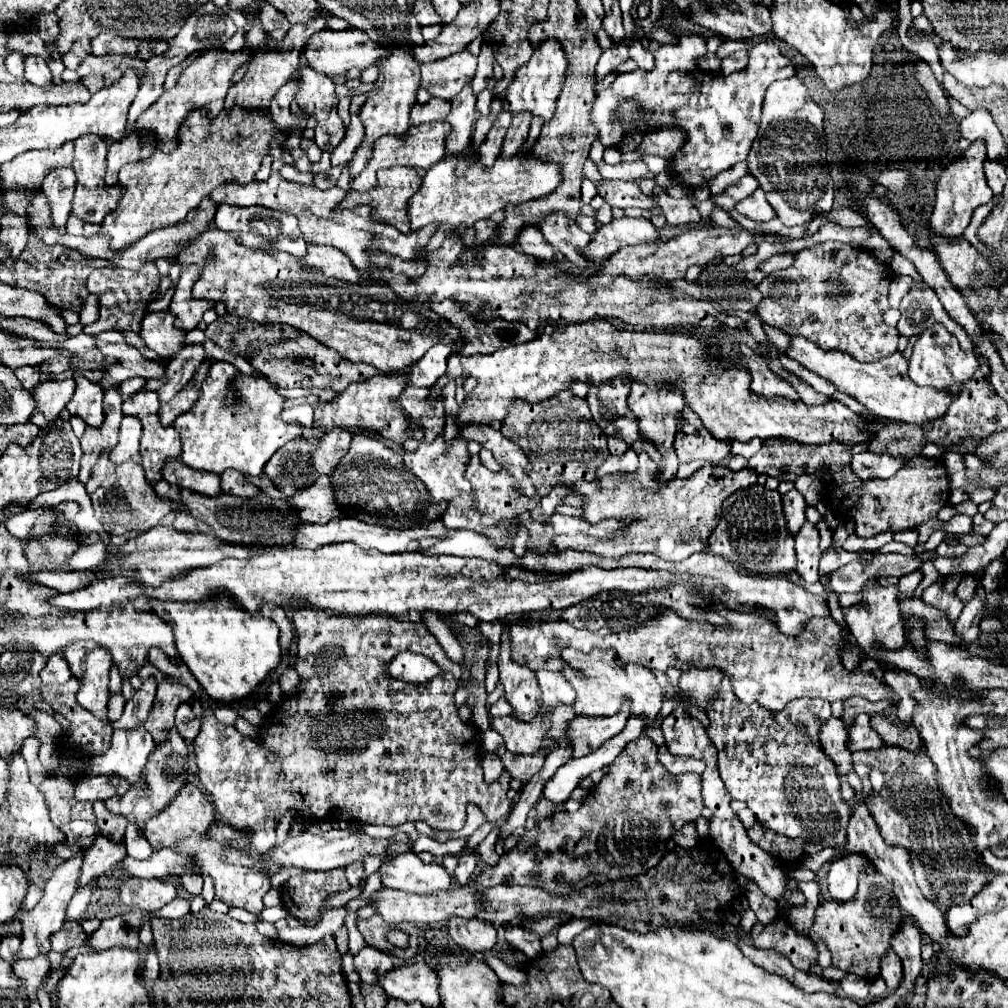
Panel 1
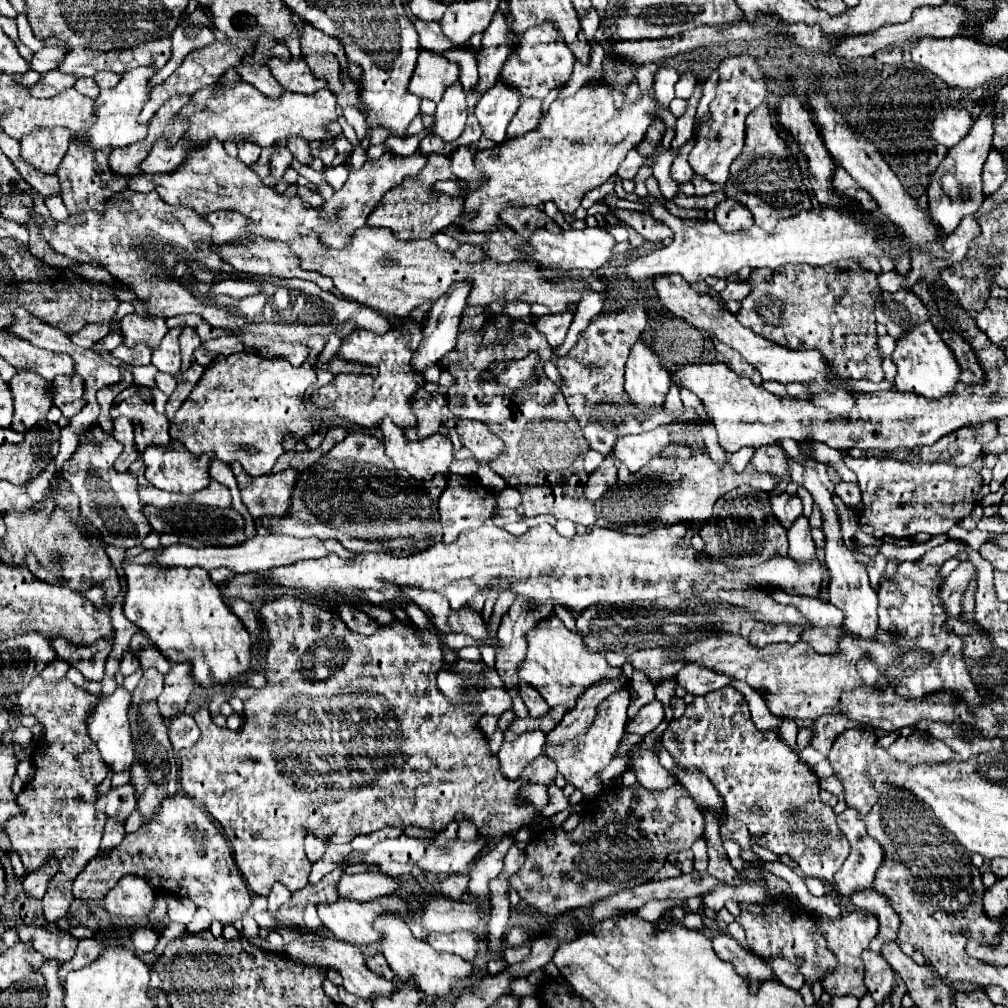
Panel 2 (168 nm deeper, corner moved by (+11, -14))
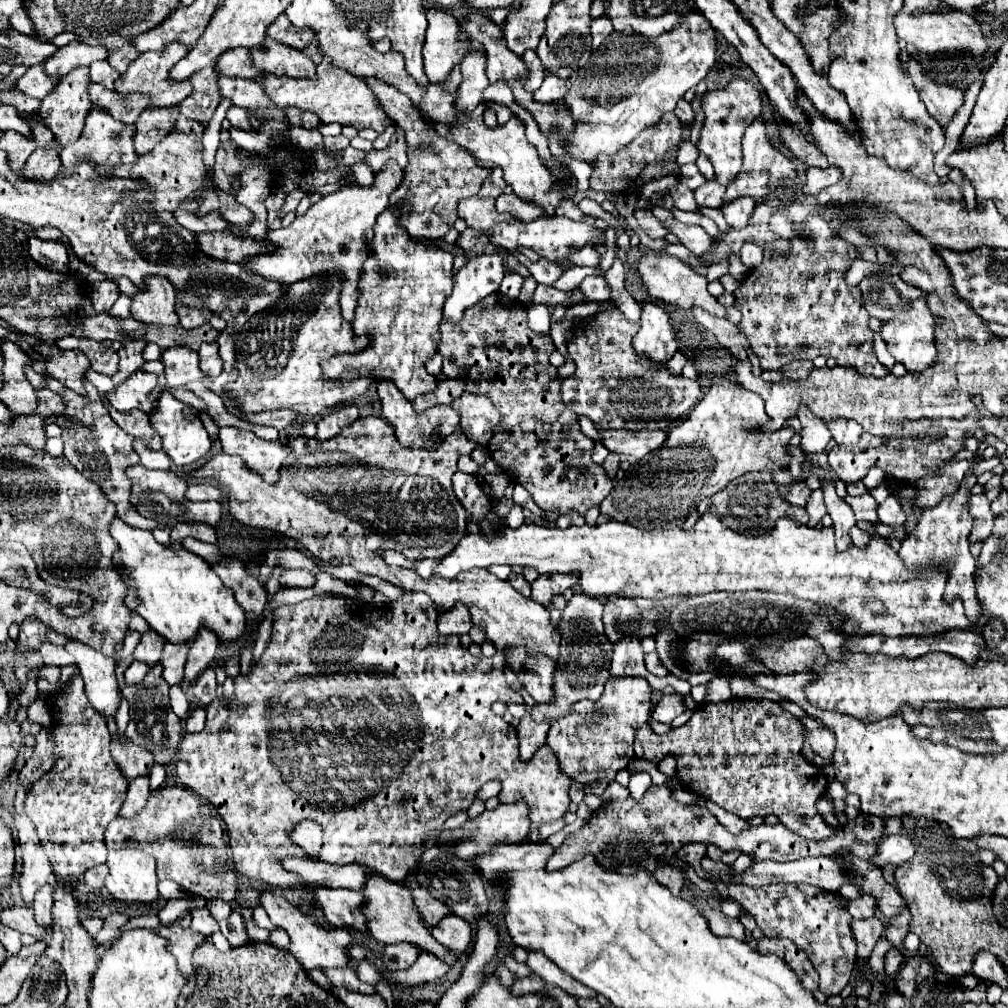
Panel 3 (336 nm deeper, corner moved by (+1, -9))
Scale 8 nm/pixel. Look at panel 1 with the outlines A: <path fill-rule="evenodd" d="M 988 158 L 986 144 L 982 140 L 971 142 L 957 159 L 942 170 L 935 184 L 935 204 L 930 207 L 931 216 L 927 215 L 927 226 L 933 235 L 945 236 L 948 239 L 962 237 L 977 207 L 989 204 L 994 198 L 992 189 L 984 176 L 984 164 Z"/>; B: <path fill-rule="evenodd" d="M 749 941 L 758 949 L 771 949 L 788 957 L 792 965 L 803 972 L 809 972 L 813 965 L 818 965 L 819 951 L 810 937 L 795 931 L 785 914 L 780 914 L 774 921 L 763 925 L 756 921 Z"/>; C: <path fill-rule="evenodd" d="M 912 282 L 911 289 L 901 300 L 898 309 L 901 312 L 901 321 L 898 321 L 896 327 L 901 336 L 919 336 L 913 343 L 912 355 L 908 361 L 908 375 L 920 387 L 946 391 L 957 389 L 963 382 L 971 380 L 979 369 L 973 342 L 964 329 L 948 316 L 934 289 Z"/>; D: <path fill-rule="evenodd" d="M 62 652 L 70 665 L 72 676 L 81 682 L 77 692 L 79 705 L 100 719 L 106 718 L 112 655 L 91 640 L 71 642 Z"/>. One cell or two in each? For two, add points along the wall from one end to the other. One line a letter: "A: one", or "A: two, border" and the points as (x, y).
A: one
B: one
C: two, border (918, 335), (932, 324), (942, 323), (957, 337), (959, 345), (964, 350), (973, 351)
D: one

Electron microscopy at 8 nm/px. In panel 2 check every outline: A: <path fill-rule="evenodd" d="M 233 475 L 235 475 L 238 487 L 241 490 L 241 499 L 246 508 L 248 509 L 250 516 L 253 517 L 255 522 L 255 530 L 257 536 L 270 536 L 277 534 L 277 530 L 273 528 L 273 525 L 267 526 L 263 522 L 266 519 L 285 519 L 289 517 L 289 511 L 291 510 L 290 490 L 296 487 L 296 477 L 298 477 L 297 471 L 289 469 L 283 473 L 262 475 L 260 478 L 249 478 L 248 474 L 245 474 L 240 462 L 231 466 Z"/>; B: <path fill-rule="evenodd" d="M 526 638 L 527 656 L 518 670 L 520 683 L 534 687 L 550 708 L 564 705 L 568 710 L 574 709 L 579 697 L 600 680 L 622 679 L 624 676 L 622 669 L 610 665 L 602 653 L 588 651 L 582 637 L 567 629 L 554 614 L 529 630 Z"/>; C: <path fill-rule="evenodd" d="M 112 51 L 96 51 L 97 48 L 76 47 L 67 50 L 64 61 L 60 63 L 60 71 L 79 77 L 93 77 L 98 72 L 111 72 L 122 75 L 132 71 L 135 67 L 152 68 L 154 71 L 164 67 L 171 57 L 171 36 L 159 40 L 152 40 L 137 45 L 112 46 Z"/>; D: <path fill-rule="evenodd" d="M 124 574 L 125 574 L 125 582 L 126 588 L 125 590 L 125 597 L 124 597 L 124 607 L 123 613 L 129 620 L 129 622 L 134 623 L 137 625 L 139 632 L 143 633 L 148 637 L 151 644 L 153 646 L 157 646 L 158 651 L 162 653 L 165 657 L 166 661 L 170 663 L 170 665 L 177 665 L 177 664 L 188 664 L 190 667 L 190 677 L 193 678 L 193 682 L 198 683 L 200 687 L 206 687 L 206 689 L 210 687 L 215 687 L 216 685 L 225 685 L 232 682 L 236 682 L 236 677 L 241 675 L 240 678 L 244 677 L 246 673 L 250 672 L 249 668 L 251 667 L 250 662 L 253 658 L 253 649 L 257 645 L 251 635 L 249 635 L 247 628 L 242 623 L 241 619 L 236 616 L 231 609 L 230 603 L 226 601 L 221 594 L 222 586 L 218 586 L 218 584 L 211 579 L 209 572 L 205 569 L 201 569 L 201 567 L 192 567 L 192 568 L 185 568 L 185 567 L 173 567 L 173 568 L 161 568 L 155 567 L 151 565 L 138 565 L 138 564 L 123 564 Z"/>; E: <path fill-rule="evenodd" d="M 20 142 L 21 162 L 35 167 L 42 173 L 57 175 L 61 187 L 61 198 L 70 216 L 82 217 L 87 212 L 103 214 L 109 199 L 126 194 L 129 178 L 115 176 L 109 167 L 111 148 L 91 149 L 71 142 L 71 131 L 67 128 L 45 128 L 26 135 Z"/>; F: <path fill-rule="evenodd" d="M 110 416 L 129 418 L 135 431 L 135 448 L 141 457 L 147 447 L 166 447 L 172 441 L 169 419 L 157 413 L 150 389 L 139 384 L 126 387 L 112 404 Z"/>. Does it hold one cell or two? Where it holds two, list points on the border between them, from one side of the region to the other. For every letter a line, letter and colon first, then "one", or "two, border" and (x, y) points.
A: one
B: one
C: one
D: one
E: two, border (70, 141), (63, 157), (55, 173)
F: one

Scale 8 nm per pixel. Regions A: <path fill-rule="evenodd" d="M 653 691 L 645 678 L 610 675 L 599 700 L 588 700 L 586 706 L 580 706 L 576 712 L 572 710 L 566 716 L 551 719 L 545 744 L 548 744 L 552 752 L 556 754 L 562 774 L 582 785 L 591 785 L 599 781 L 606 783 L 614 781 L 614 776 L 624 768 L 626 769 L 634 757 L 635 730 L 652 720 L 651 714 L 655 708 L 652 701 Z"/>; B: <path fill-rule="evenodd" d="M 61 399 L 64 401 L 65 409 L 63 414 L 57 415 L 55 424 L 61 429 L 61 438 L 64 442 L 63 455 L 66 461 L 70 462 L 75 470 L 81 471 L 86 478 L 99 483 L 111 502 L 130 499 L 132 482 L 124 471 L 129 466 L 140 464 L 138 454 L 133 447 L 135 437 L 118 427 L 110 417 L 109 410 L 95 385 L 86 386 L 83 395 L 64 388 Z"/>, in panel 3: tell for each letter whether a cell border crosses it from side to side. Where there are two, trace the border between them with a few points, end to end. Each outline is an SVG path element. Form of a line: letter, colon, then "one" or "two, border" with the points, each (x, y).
A: one
B: one

